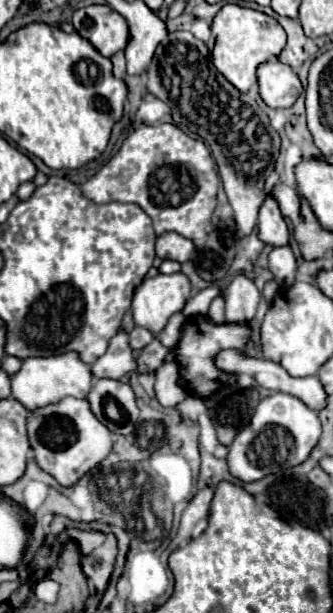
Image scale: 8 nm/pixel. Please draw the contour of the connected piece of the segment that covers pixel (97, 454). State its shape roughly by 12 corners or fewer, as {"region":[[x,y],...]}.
{"region":[[89,401],[29,411],[37,465],[63,487],[113,447]]}

